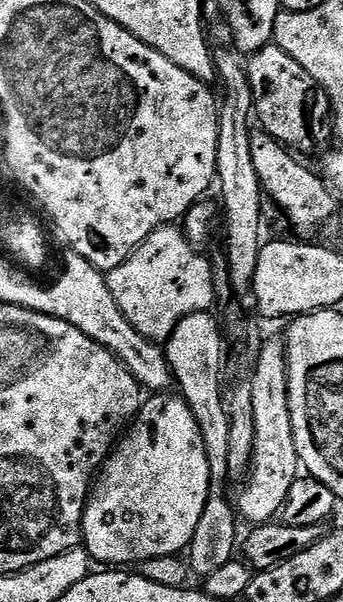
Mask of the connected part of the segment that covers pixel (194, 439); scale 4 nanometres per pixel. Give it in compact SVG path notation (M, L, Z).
M156 393L145 398L140 404L140 412L130 424L130 430L126 437L117 442L114 450L109 454L94 486L88 496L88 503L84 506L84 534L82 546L89 556L100 565L139 565L154 557L166 557L167 555L180 555L189 546L194 537L194 531L198 521L202 518L203 507L208 497L208 482L210 481L210 469L207 467L206 449L203 447L203 439L200 436L198 422L194 419L194 413L188 408L187 401L179 394Z

